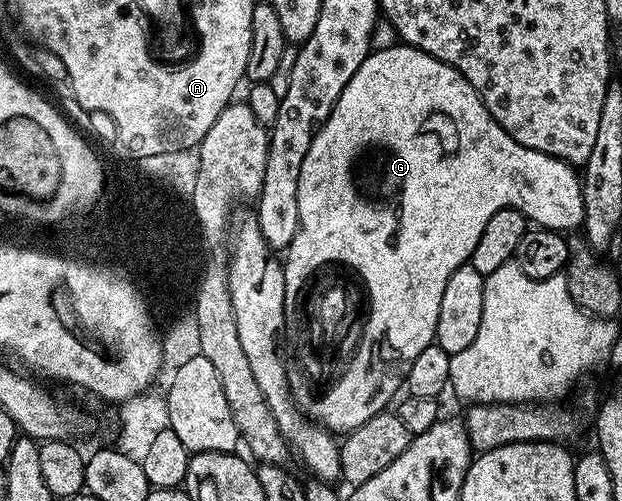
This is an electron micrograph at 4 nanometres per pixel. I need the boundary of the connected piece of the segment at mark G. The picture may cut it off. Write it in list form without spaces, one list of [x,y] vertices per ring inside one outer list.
[[[396,45],[372,50],[361,69],[353,73],[349,85],[345,85],[341,97],[337,97],[331,116],[316,130],[309,145],[309,153],[305,153],[305,161],[301,164],[301,177],[297,185],[299,228],[290,247],[286,248],[287,259],[282,260],[285,273],[285,313],[281,336],[285,385],[291,387],[291,396],[299,410],[304,413],[319,411],[318,422],[332,433],[357,429],[357,425],[365,425],[369,417],[388,410],[392,406],[391,395],[398,396],[401,385],[406,384],[409,369],[413,361],[417,361],[417,353],[435,342],[437,313],[441,313],[441,297],[445,293],[449,277],[453,277],[457,268],[470,260],[473,249],[477,249],[477,241],[481,241],[485,225],[489,225],[489,217],[493,217],[497,209],[506,207],[517,209],[535,227],[571,233],[567,231],[574,227],[576,230],[583,221],[583,184],[580,172],[563,159],[520,147],[507,138],[507,134],[499,130],[498,123],[492,120],[477,89],[473,89],[473,85],[469,85],[469,81],[465,81],[465,77],[448,63],[437,61],[437,57],[418,51],[415,47]]]

